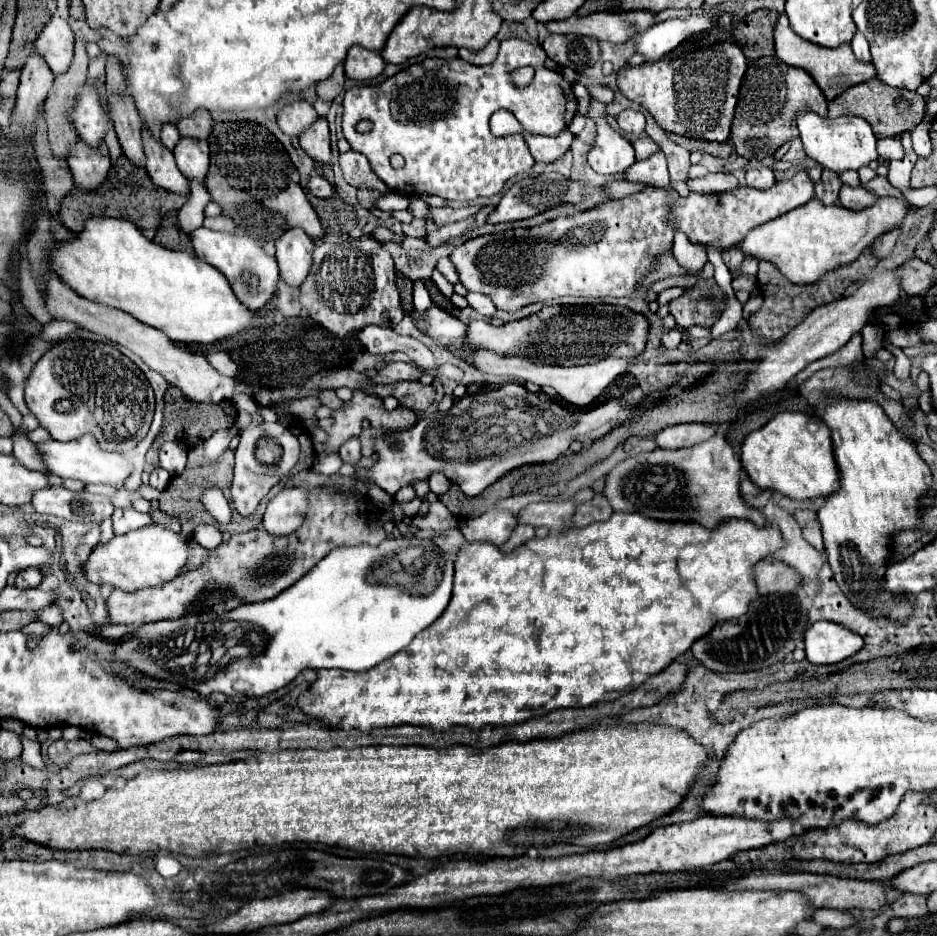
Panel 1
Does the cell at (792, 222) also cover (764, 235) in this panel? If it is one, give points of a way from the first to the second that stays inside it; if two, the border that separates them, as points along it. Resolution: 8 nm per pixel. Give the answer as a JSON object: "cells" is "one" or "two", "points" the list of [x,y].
{"cells":"one","points":[[778,228]]}

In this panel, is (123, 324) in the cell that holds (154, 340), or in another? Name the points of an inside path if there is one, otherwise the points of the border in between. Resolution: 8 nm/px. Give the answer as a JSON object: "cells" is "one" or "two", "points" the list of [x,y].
{"cells":"one","points":[[138,337]]}

